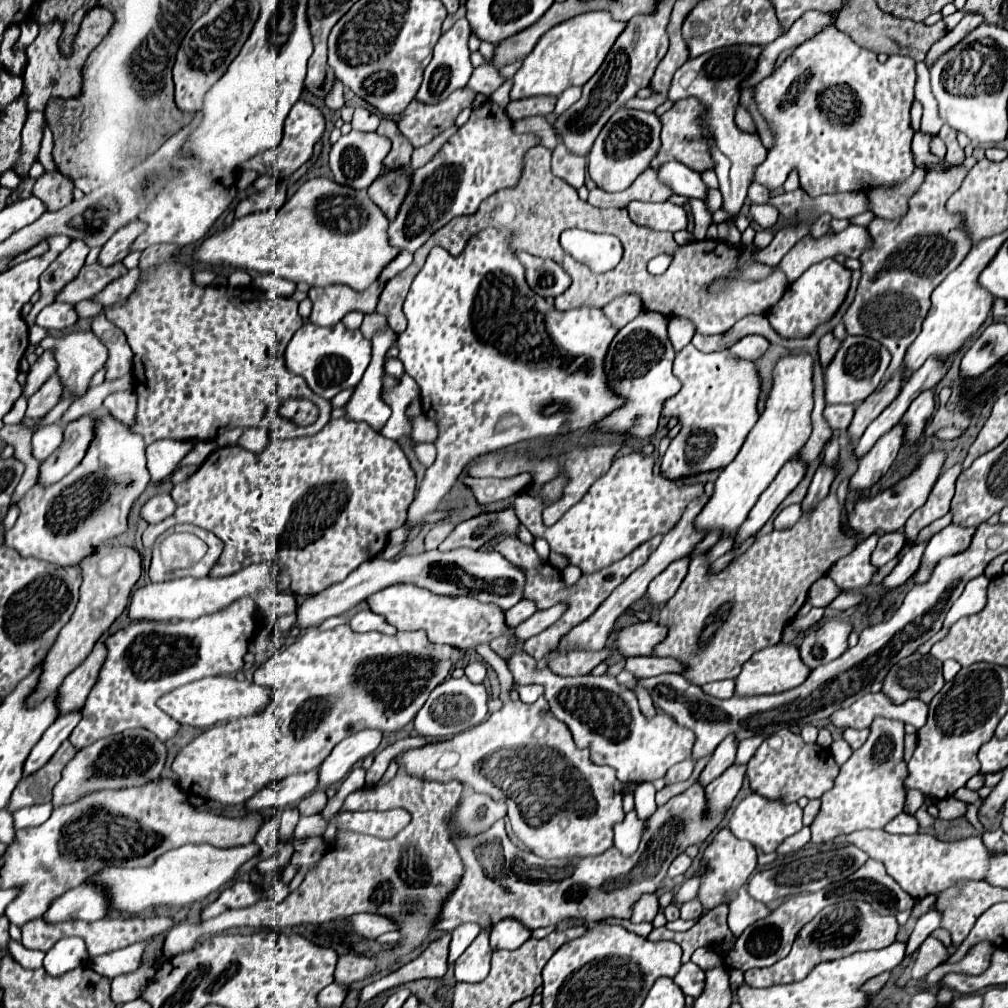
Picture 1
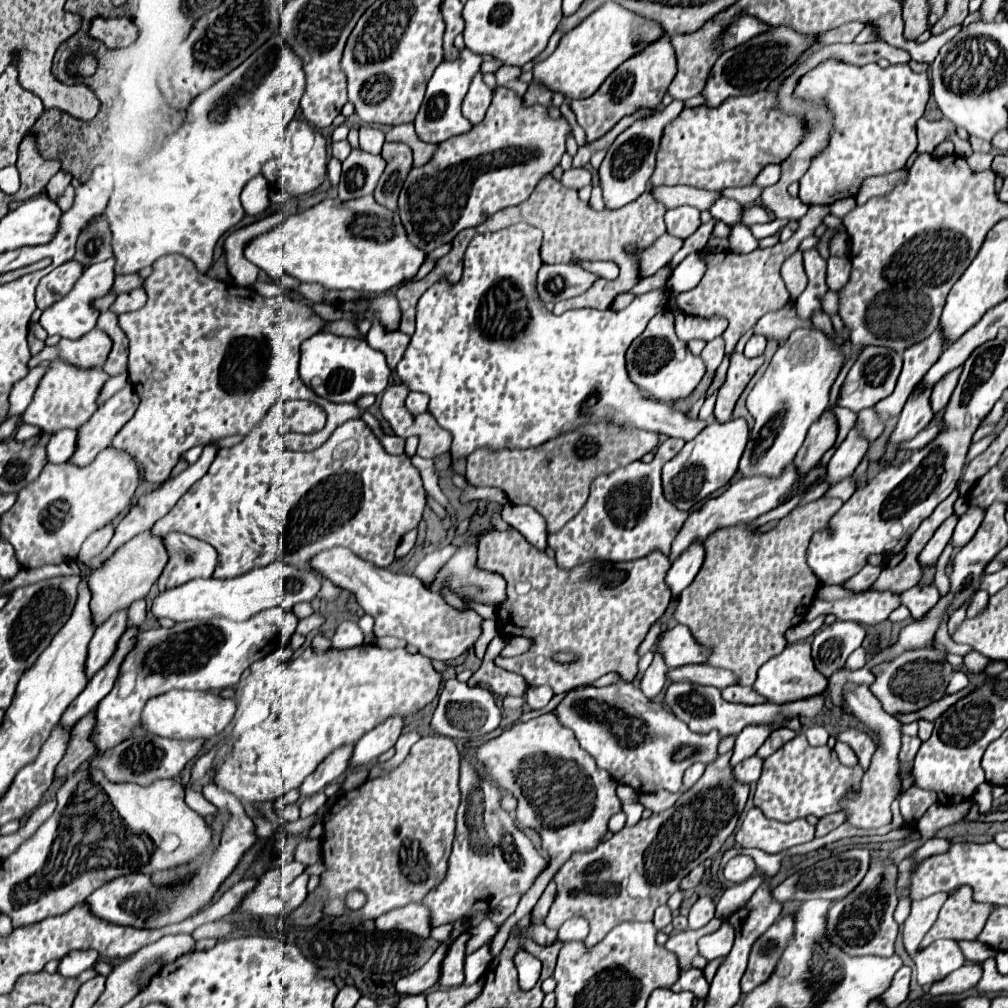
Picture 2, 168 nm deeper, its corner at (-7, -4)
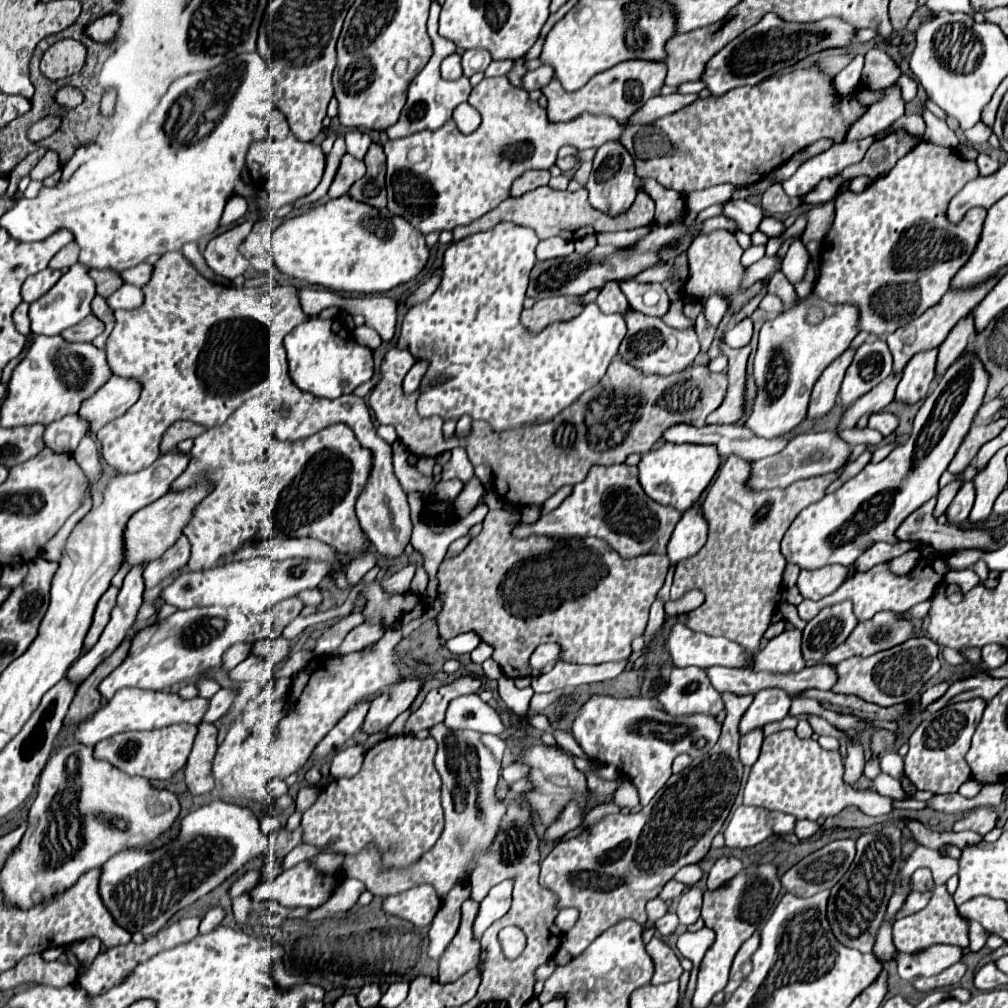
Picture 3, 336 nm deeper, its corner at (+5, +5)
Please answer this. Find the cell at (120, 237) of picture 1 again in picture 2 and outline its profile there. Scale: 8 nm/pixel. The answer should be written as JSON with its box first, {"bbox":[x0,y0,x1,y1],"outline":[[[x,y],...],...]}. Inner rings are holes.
{"bbox":[40,259,116,339],"outline":[[[106,259],[100,261],[96,265],[90,265],[84,269],[84,275],[78,279],[78,283],[74,285],[74,289],[70,291],[70,295],[66,295],[64,299],[60,299],[58,303],[54,303],[52,307],[48,307],[42,317],[40,317],[40,325],[48,331],[48,335],[60,335],[60,337],[68,337],[68,339],[78,339],[84,333],[88,333],[90,329],[94,329],[96,321],[98,321],[98,311],[92,307],[92,301],[98,297],[104,297],[112,283],[114,283],[114,265],[116,259]]]}

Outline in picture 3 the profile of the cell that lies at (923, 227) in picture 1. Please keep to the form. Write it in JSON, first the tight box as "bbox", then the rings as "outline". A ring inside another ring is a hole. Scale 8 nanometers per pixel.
{"bbox":[816,142,987,336],"outline":[[[918,142],[906,156],[898,160],[898,164],[888,174],[876,178],[864,192],[842,192],[836,200],[836,220],[822,240],[820,278],[816,284],[820,298],[830,304],[856,304],[860,308],[862,330],[876,336],[894,332],[896,328],[908,324],[938,304],[940,298],[948,292],[956,272],[972,256],[982,234],[982,224],[987,215],[985,208],[970,209],[958,224],[952,224],[944,218],[944,208],[948,208],[952,196],[958,194],[964,184],[976,176],[976,162],[958,158],[954,148]]]}

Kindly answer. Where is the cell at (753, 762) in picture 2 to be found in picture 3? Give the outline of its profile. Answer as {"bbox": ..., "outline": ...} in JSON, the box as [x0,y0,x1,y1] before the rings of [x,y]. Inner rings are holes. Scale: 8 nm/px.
{"bbox":[740,728,764,766],"outline":[[[754,728],[754,730],[750,730],[748,734],[742,736],[742,740],[740,740],[740,760],[744,762],[744,766],[752,766],[758,760],[762,740],[764,740],[762,728]]]}

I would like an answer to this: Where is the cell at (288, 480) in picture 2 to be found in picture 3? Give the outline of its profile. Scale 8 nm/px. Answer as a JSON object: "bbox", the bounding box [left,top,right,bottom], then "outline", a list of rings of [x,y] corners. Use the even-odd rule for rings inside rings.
{"bbox":[172,402,376,587],"outline":[[[246,402],[240,406],[224,426],[210,428],[204,434],[200,434],[194,440],[194,448],[190,450],[190,466],[184,470],[184,474],[172,484],[172,490],[182,490],[196,480],[208,478],[214,484],[214,490],[200,502],[196,508],[192,520],[186,524],[184,534],[190,540],[190,570],[208,570],[218,566],[220,560],[224,560],[240,542],[246,542],[248,538],[256,538],[256,534],[262,530],[262,526],[272,524],[270,536],[278,538],[302,538],[310,536],[316,540],[322,540],[336,550],[347,554],[354,554],[352,562],[346,570],[347,581],[350,587],[354,587],[366,572],[374,566],[376,554],[372,550],[372,544],[366,540],[366,534],[362,532],[358,518],[354,514],[356,494],[364,488],[364,482],[368,478],[368,466],[372,466],[372,454],[370,450],[364,450],[358,442],[352,430],[344,424],[328,426],[304,440],[296,442],[280,442],[268,430],[264,430],[264,424],[256,422],[256,404]]]}

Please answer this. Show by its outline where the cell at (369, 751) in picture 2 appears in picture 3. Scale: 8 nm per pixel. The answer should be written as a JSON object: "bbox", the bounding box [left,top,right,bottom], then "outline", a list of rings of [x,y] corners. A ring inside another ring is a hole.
{"bbox":[362,678,422,734],"outline":[[[412,678],[412,680],[400,680],[398,684],[380,692],[370,702],[370,712],[362,724],[362,730],[366,734],[374,734],[374,732],[388,728],[396,720],[398,714],[402,714],[404,710],[410,708],[410,704],[418,696],[420,688],[422,688],[422,680]]]}

